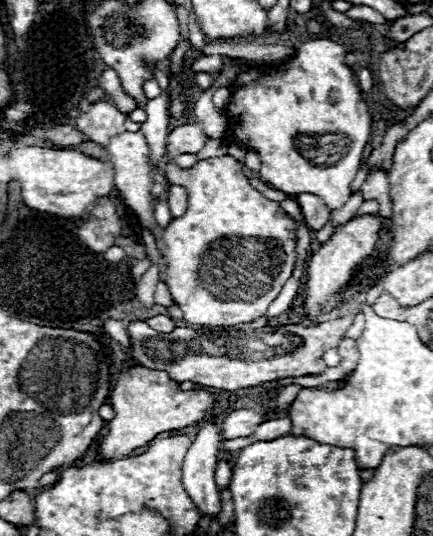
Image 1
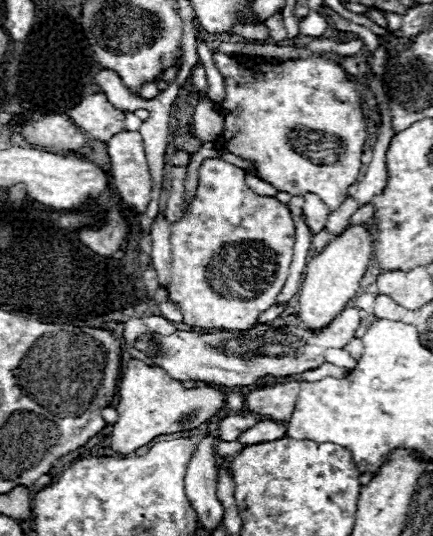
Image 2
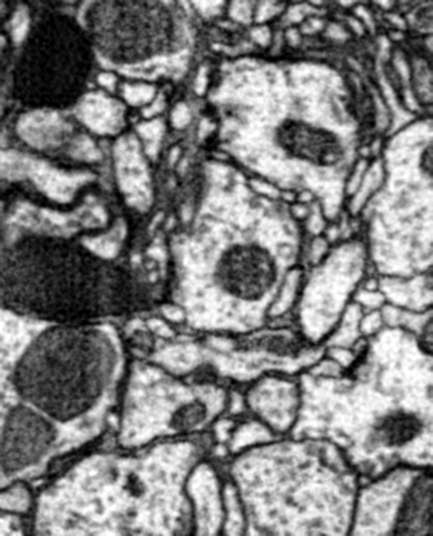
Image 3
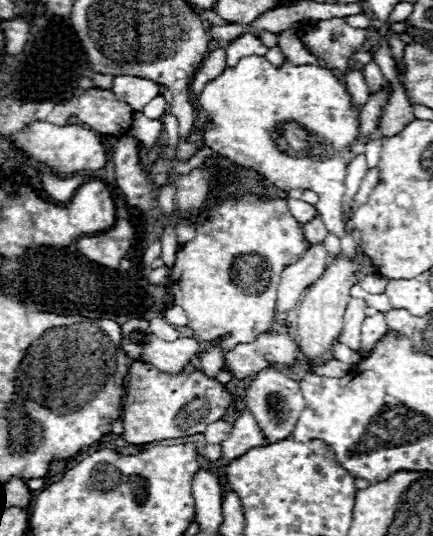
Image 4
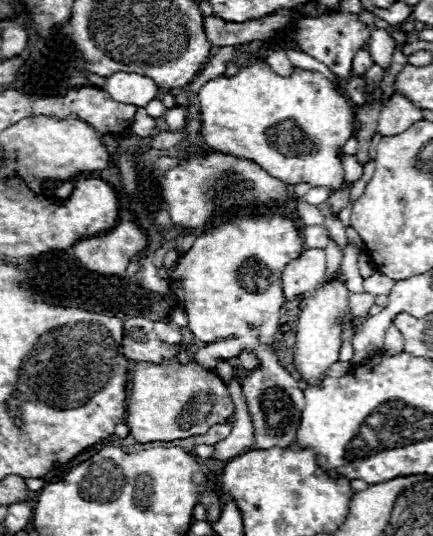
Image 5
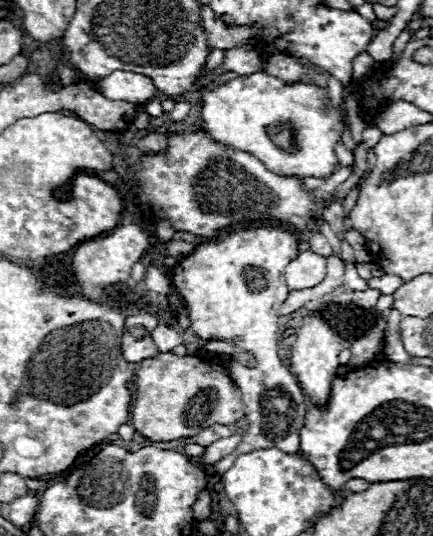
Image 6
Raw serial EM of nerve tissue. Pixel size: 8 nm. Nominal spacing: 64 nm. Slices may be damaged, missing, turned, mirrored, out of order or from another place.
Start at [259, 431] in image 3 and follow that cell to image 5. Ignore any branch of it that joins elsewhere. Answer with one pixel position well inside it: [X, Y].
[242, 438]

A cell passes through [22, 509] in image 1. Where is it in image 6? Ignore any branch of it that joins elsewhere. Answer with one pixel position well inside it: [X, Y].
[11, 486]

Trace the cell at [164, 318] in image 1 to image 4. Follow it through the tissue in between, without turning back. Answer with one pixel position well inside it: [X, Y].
[159, 327]

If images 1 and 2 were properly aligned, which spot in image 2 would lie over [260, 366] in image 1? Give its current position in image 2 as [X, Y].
[260, 366]

